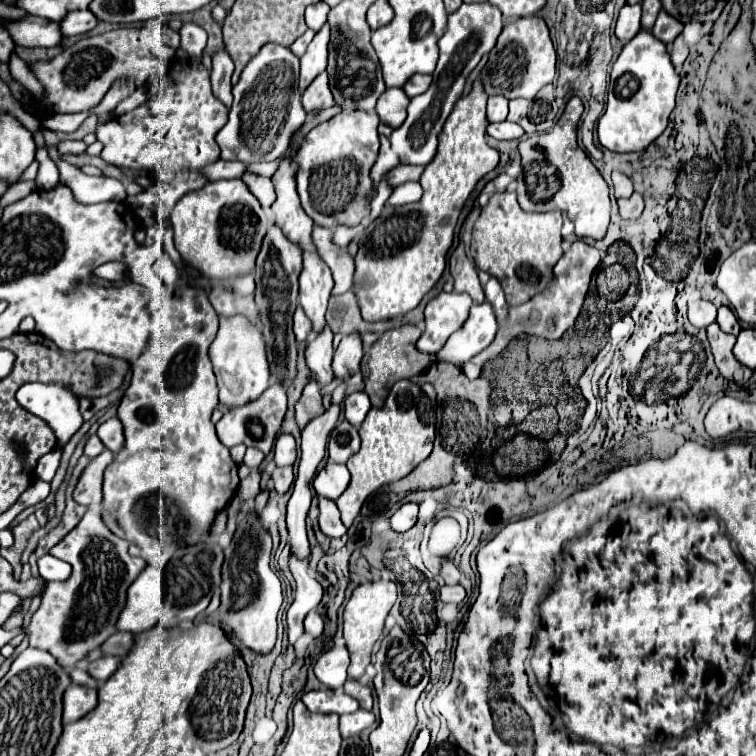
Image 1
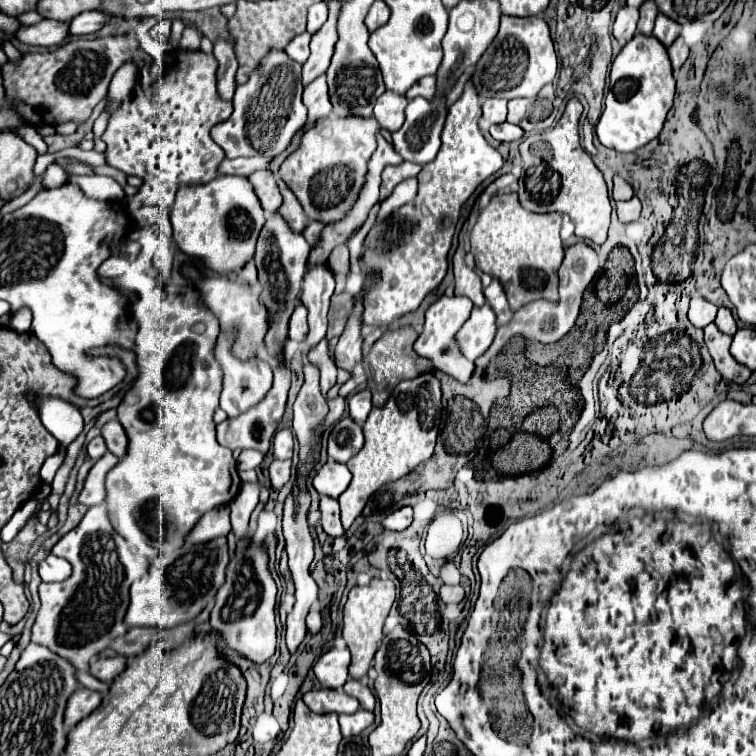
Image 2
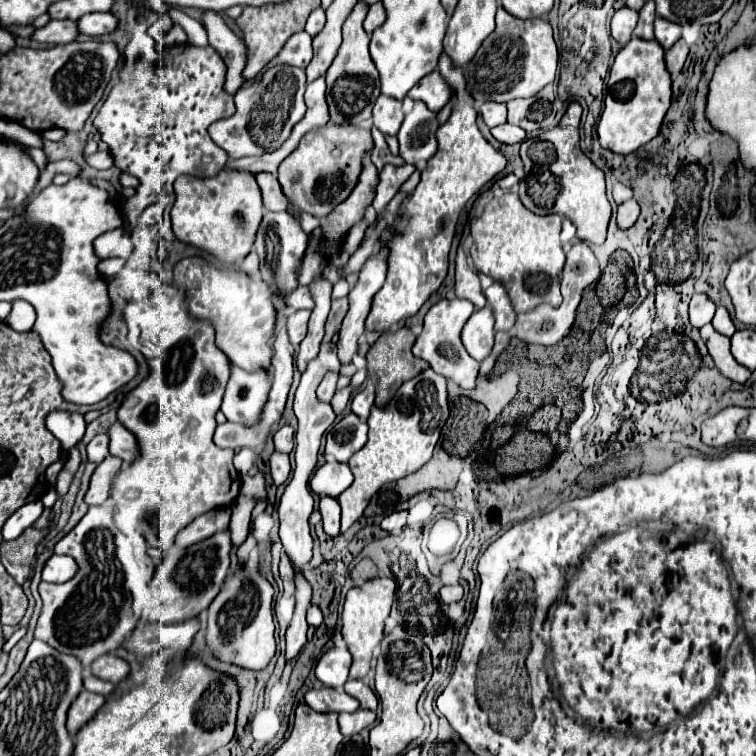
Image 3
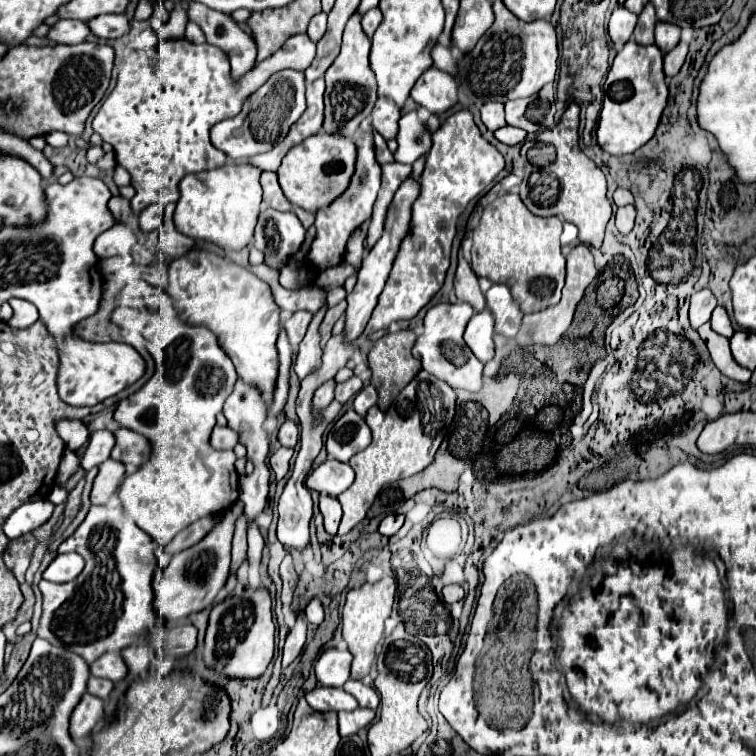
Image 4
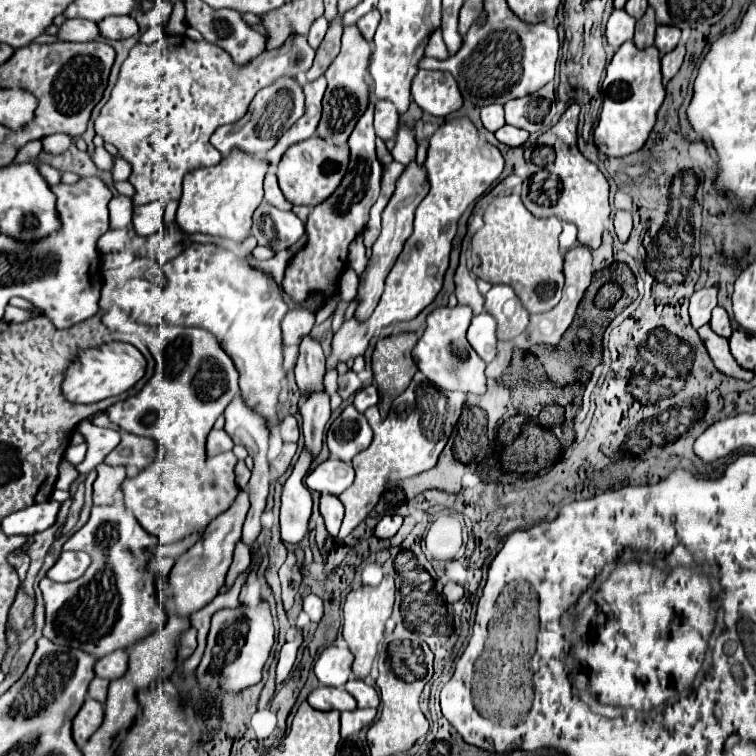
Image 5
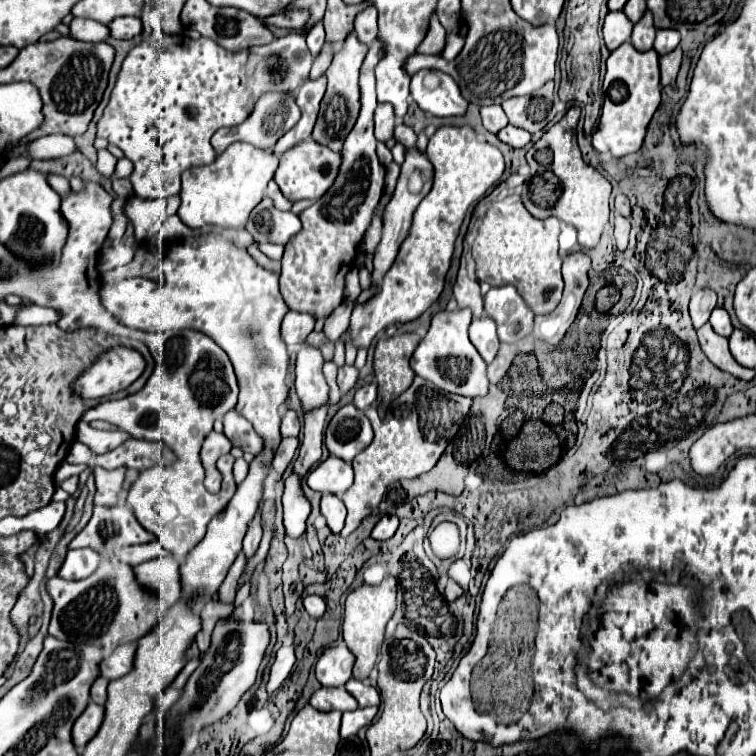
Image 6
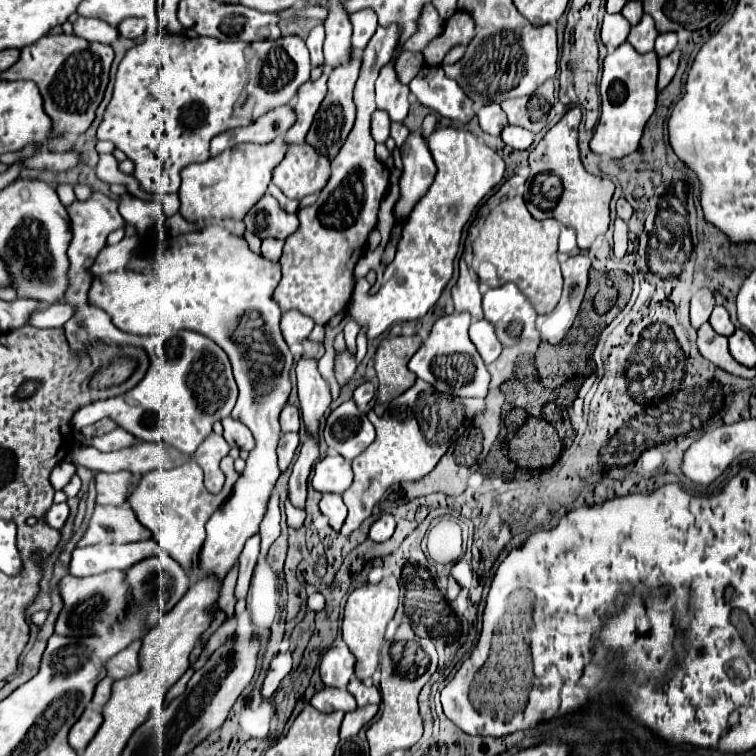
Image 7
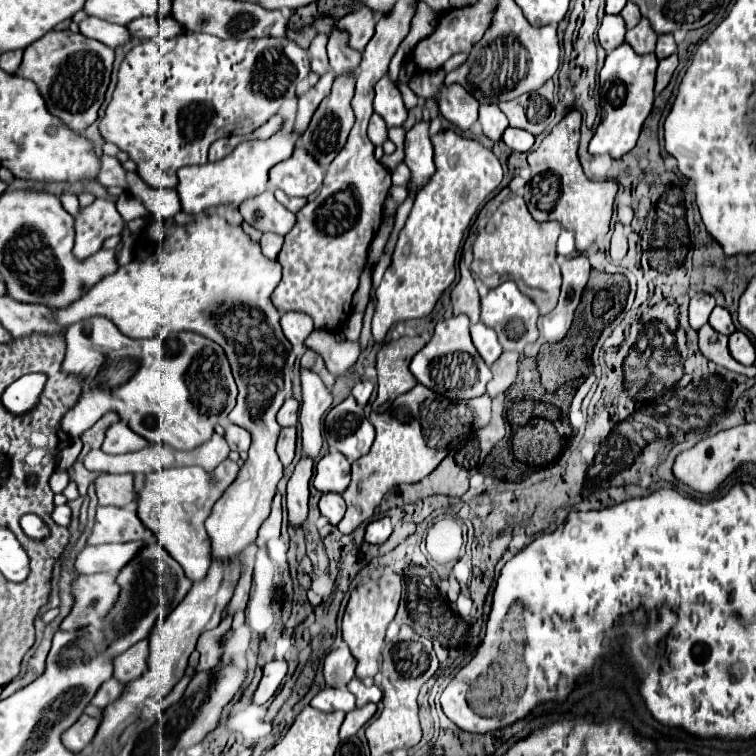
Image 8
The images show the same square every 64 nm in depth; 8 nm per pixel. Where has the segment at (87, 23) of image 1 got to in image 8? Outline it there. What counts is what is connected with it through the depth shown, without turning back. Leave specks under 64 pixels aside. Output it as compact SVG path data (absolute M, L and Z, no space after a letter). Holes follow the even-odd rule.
M140 18L140 20L134 20L132 24L128 24L128 28L132 34L136 34L136 38L146 40L146 38L154 38L158 34L156 24L158 24L158 18Z

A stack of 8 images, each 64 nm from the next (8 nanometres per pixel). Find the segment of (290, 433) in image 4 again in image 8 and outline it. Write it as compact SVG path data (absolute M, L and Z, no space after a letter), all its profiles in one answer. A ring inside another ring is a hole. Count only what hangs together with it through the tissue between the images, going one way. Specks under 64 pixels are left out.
M288 398L284 402L284 406L280 408L280 412L278 412L278 424L280 426L296 426L298 408L300 408L300 402L296 398Z

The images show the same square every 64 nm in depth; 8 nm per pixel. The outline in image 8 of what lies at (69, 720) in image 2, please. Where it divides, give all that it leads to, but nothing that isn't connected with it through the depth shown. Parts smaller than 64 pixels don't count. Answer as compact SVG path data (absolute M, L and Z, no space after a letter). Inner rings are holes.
M82 714L64 734L62 734L62 744L70 750L70 752L80 752L80 750L84 750L90 742L92 742L92 738L94 738L94 734L96 734L96 730L98 730L98 720L96 718L90 718L90 716L86 716L86 714Z

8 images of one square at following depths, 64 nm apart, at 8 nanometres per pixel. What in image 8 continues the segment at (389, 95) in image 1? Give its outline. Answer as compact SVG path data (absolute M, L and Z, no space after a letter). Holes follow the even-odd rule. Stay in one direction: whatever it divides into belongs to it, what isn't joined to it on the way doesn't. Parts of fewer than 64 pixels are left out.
M372 114L372 118L370 118L370 124L368 124L368 138L370 138L372 144L376 144L376 146L380 146L380 144L388 138L386 124L384 124L384 120L380 120L378 114Z

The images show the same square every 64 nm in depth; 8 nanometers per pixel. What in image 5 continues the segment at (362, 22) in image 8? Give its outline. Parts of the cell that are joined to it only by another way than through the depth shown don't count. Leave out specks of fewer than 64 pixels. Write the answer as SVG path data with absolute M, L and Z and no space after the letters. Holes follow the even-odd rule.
M370 10L366 16L362 16L362 18L356 22L356 26L358 26L360 34L362 34L368 42L372 42L372 36L374 36L374 32L376 32L378 22L380 22L380 12L378 12L378 10Z

